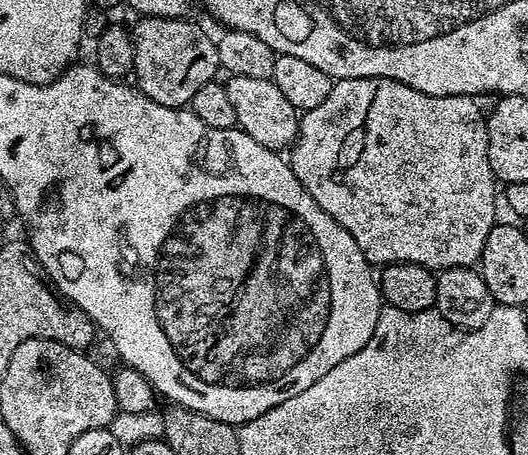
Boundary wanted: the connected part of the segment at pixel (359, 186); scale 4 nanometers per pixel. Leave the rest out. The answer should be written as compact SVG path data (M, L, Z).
M372 76L371 78L351 78L334 83L331 94L327 94L327 102L319 102L310 112L300 117L297 126L297 138L287 152L287 159L295 178L303 182L303 190L319 202L319 206L343 230L355 238L359 250L374 266L387 264L418 264L436 274L448 268L472 268L478 263L483 254L483 245L487 242L487 234L491 234L493 225L498 223L497 204L499 208L499 181L493 175L491 162L487 154L487 116L476 99L472 96L432 96L423 94L419 90L411 90L403 82L395 82L391 78Z

